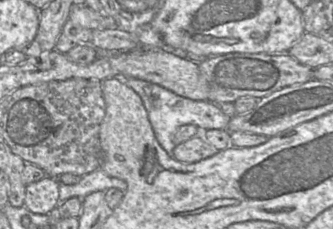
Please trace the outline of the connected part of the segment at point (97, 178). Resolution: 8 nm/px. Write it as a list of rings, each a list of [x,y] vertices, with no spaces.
[[[98,169],[82,176],[80,181],[73,185],[65,185],[59,180],[59,178],[57,178],[57,180],[59,184],[57,207],[64,204],[70,198],[84,199],[96,191],[105,192],[108,189],[114,188],[121,190],[125,194],[127,190],[127,184],[125,181],[110,177],[102,169]]]

